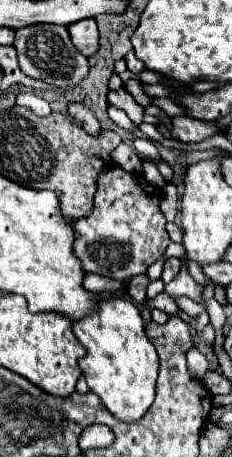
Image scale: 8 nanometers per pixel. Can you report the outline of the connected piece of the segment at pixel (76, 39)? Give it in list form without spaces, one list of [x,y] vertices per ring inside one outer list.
[[[81,20],[69,26],[69,34],[73,44],[79,48],[81,54],[85,56],[93,56],[97,54],[97,46],[99,46],[99,30],[97,30],[97,22],[95,20]]]

